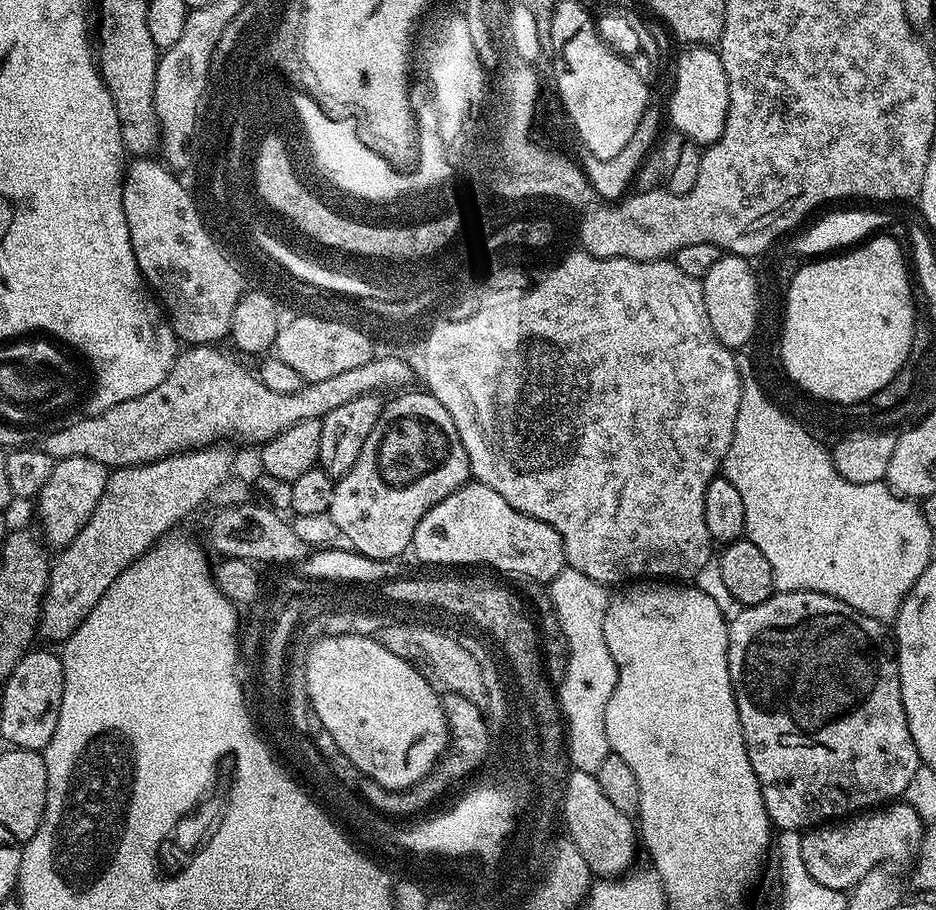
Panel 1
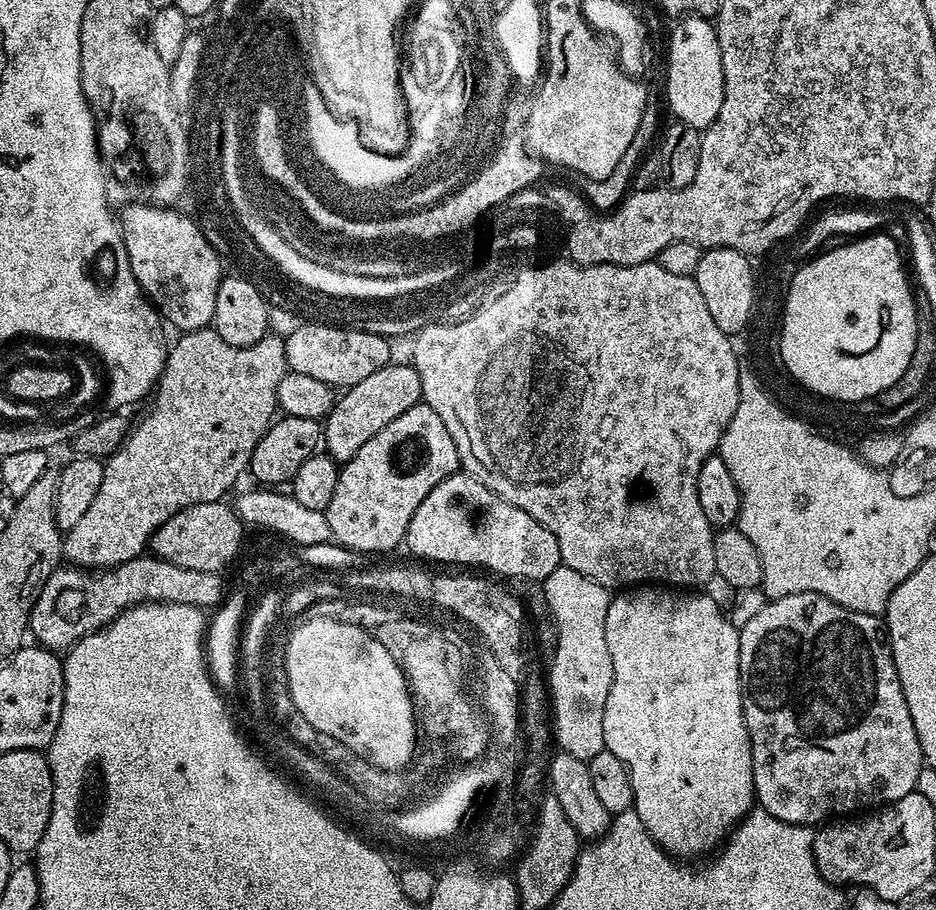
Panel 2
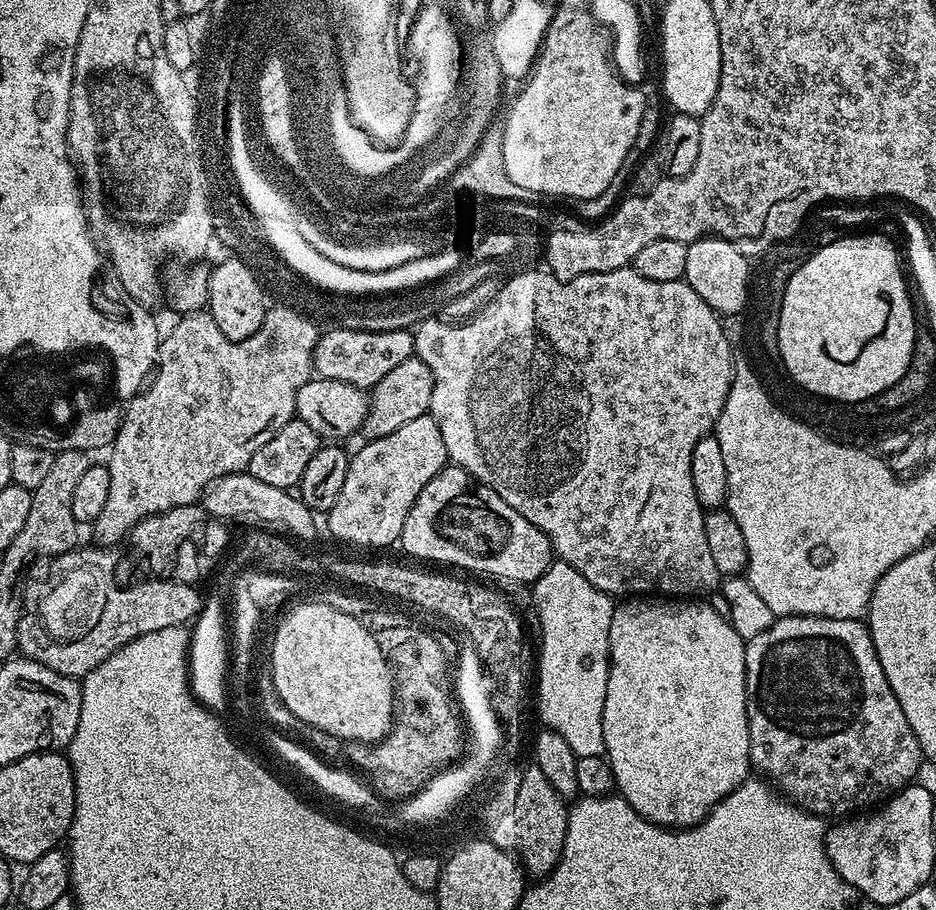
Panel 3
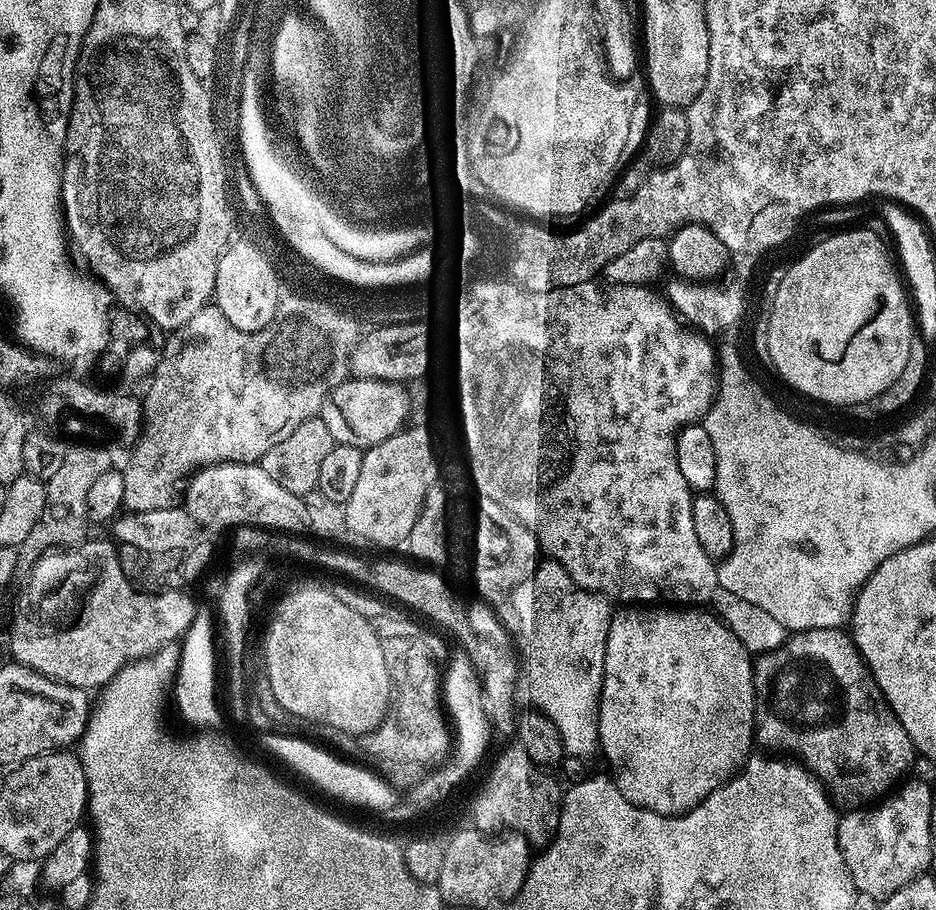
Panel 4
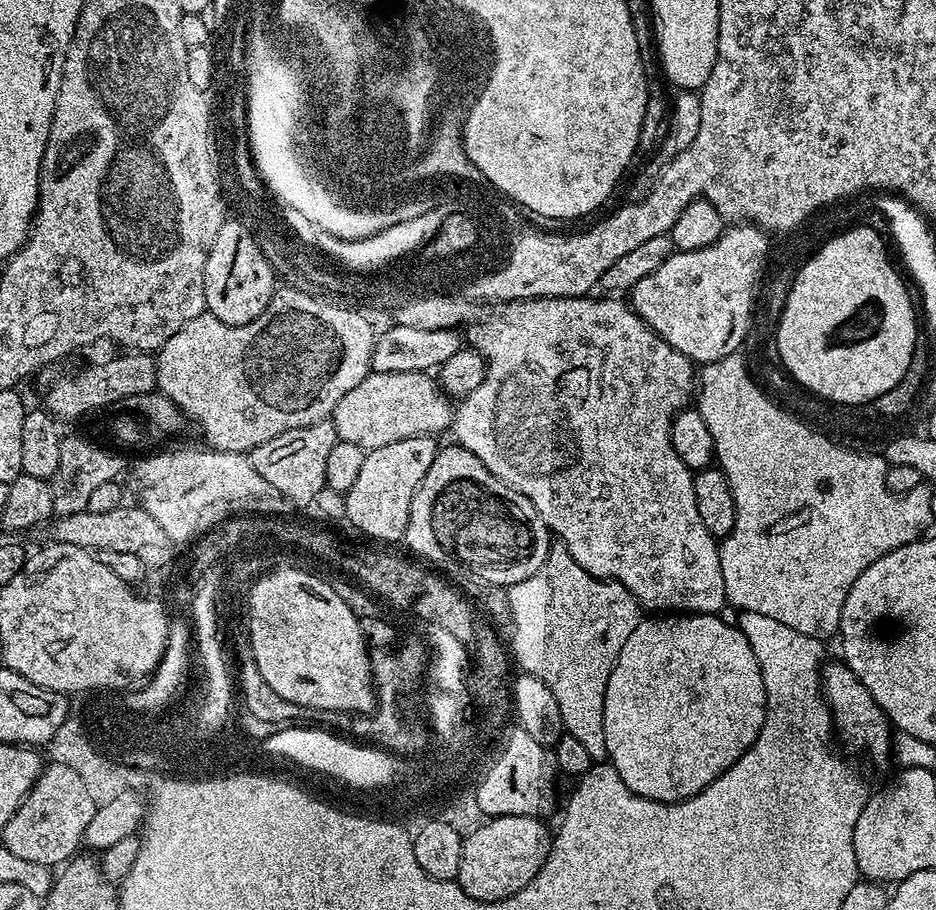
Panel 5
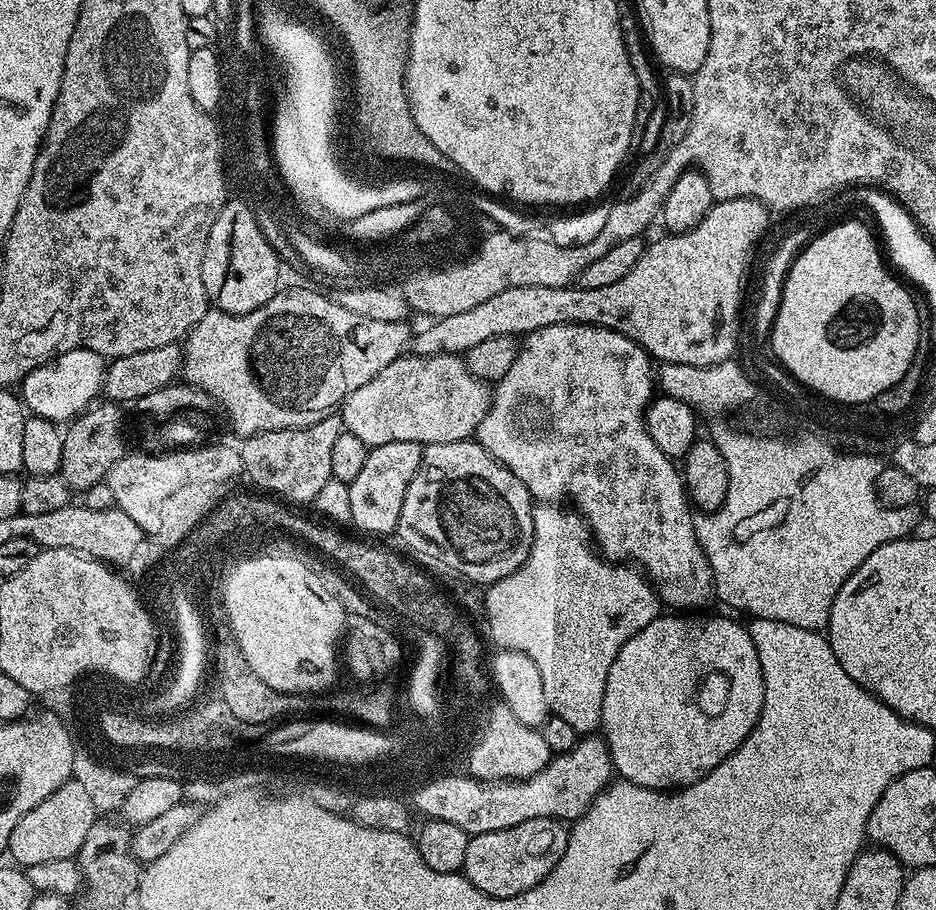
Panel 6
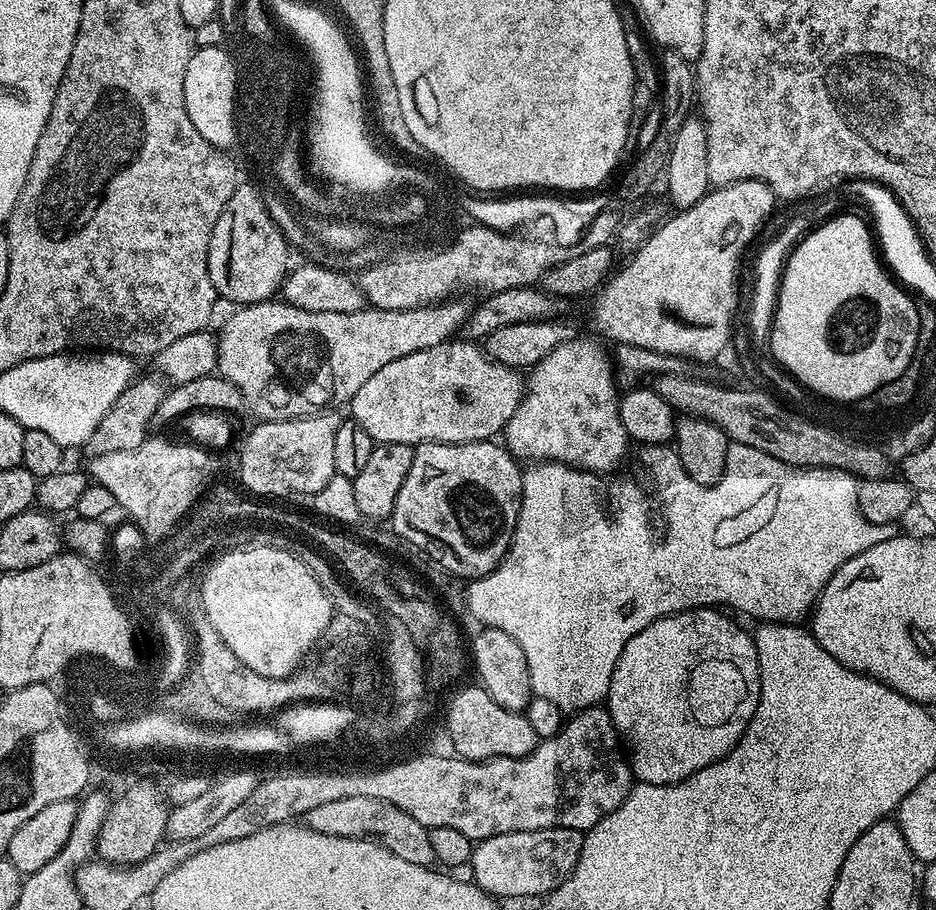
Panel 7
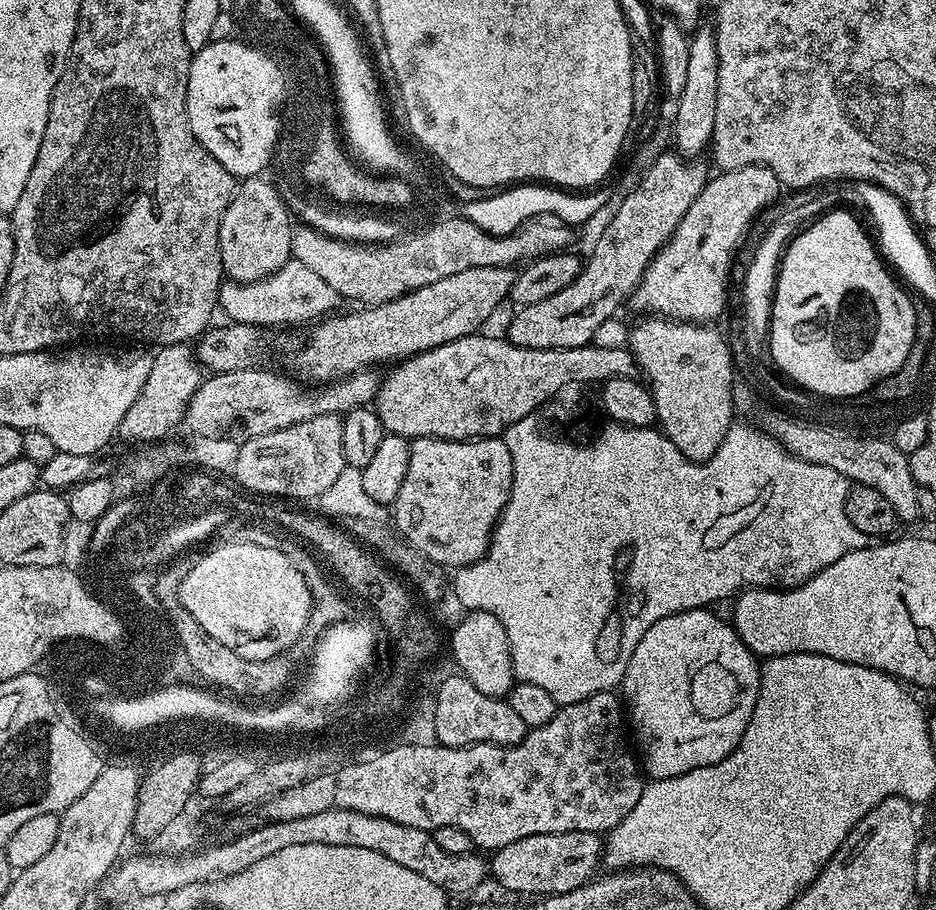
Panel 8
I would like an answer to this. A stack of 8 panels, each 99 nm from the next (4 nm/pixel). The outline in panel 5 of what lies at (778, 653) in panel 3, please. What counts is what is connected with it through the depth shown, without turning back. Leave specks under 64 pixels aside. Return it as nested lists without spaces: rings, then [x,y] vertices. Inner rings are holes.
[[[831,662],[823,665],[820,674],[820,691],[824,697],[824,701],[828,703],[828,710],[832,713],[832,723],[834,732],[837,737],[840,736],[852,748],[861,748],[866,755],[872,760],[889,759],[890,753],[894,748],[894,728],[890,723],[887,714],[878,706],[878,702],[874,702],[874,698],[870,694],[870,690],[866,690],[866,686],[862,686],[862,682],[858,682],[858,678],[849,668],[842,662]]]

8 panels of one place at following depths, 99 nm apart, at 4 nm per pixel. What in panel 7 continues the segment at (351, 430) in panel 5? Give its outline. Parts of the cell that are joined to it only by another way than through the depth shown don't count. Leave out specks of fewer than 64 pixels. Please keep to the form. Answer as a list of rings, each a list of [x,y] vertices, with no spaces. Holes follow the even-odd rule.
[[[453,338],[438,346],[430,346],[430,350],[418,350],[414,354],[406,354],[406,358],[398,358],[387,366],[382,366],[382,370],[378,370],[378,374],[374,374],[374,378],[368,379],[362,385],[362,390],[358,390],[358,394],[354,394],[354,398],[350,401],[351,419],[360,424],[376,444],[411,444],[413,446],[417,444],[473,444],[479,440],[492,440],[499,437],[510,422],[510,418],[514,416],[514,410],[518,410],[518,406],[522,402],[526,387],[525,377],[517,369],[493,360],[479,343],[460,339]]]

